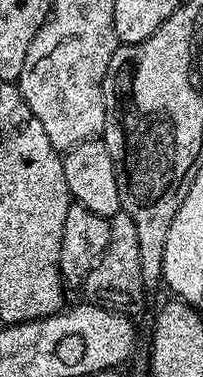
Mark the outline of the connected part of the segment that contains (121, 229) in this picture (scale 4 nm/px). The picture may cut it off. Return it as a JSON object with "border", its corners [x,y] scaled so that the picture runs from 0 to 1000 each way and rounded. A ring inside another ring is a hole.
{"border":[[[611,557],[547,570],[542,637],[512,671],[483,684],[483,700],[433,724],[414,753],[419,790],[567,830],[655,838],[660,825],[700,814],[700,780],[724,780],[729,764],[700,753],[690,724],[690,639],[670,631],[670,594]]]}

